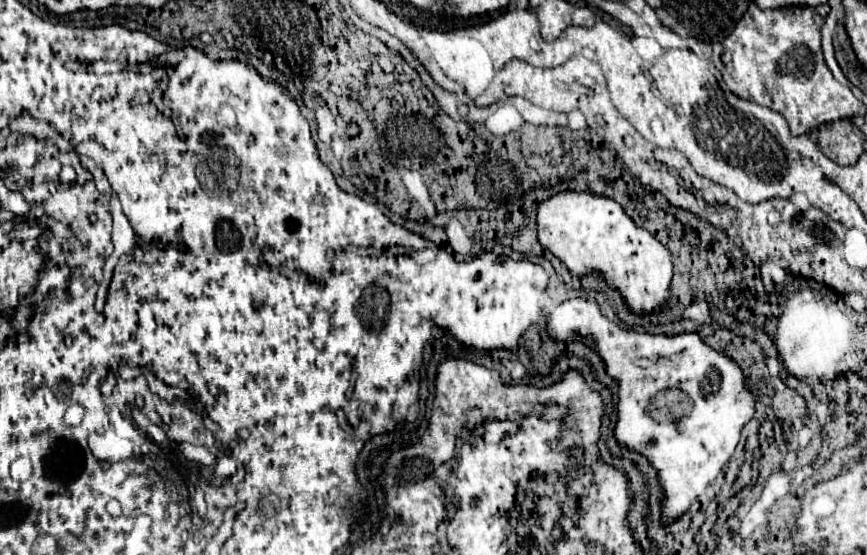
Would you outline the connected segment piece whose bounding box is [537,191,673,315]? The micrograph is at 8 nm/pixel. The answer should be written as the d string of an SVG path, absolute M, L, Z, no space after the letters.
M559 193L537 207L539 243L549 249L573 277L599 273L615 289L635 315L651 315L669 309L671 301L671 257L669 251L639 229L613 199L593 193Z

